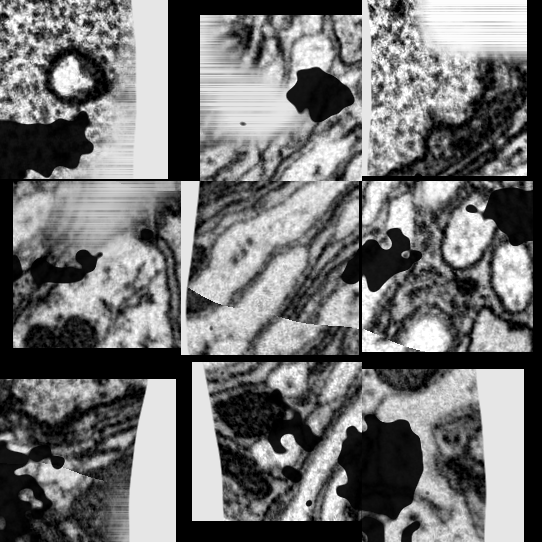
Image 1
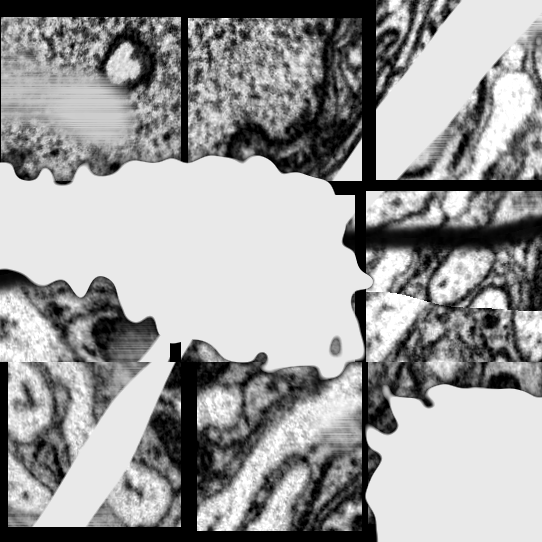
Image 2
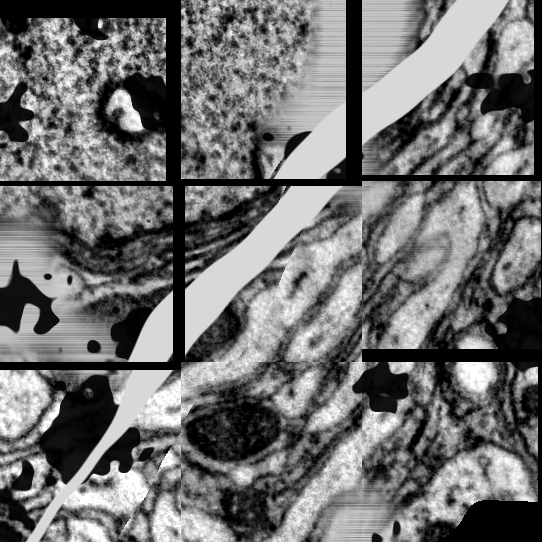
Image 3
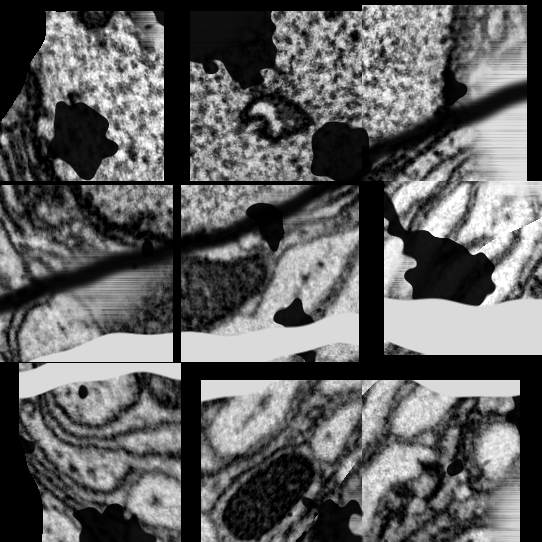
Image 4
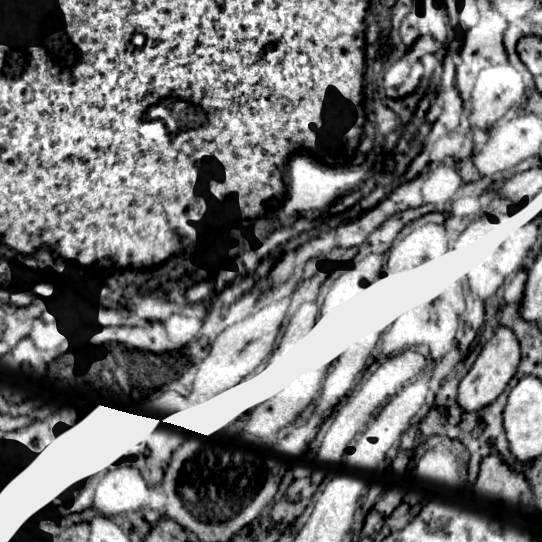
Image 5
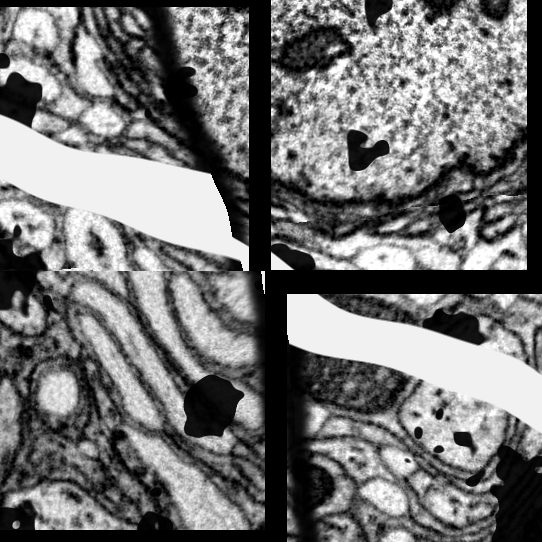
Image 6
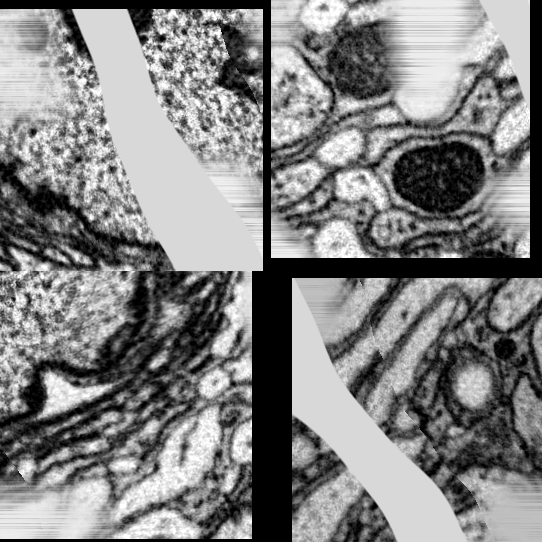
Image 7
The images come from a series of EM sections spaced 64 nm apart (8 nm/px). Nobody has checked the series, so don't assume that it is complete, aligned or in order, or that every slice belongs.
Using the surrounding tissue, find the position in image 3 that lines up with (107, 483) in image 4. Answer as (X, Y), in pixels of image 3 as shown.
(36, 488)

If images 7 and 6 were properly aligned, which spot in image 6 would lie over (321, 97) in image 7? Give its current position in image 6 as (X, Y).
(406, 411)

